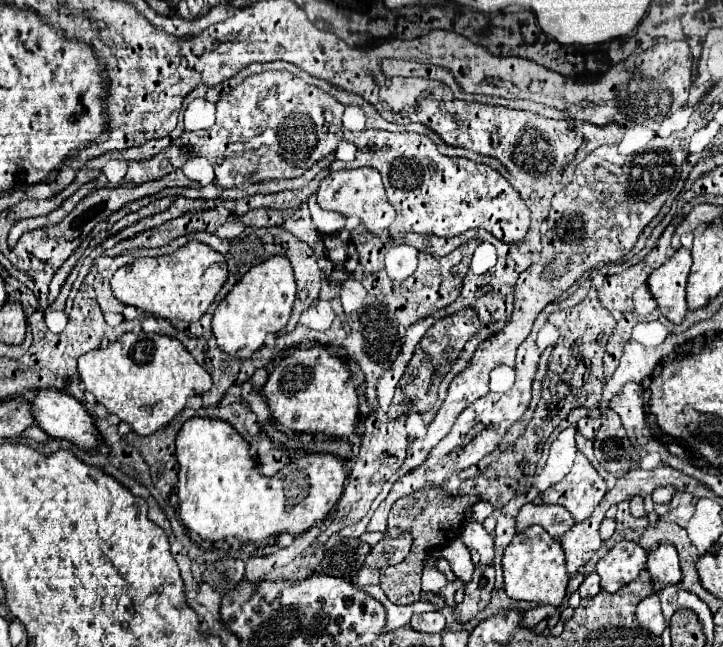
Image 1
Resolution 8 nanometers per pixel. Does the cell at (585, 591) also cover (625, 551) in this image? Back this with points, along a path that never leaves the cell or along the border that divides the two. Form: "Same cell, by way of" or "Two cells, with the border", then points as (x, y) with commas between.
Two cells, with the border (596, 571), (599, 574), (601, 580), (601, 589)

